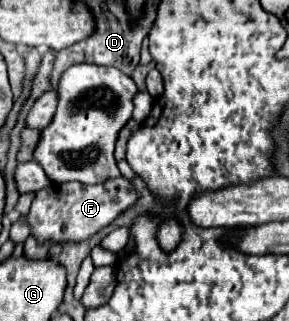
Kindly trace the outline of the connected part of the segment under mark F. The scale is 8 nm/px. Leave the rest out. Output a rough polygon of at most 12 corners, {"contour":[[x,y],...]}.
{"contour":[[125,176],[35,192],[25,222],[43,244],[83,242],[139,198]]}

